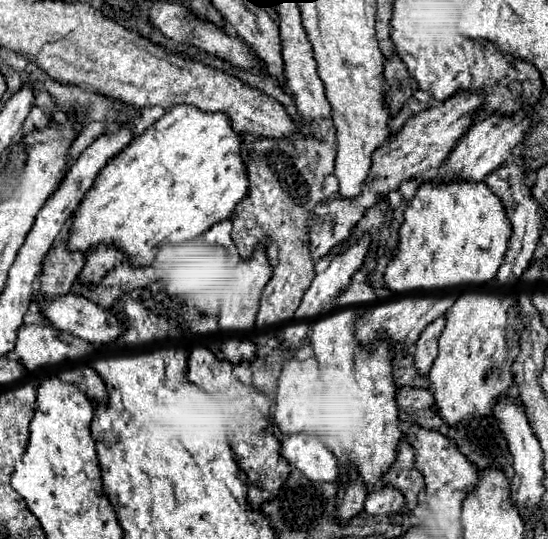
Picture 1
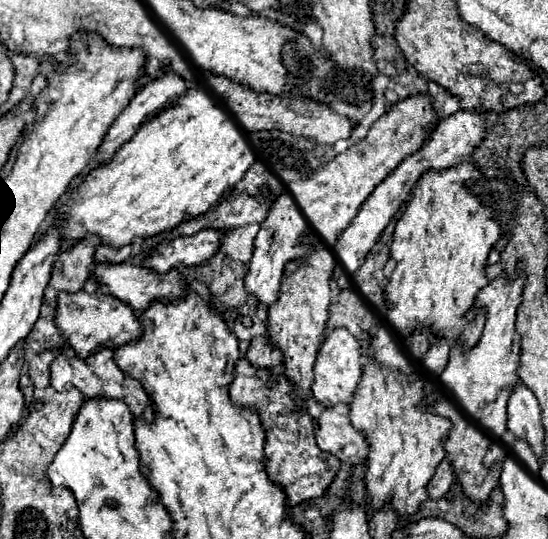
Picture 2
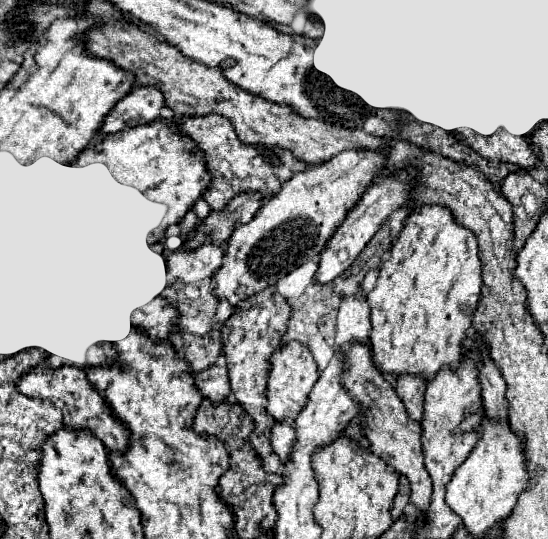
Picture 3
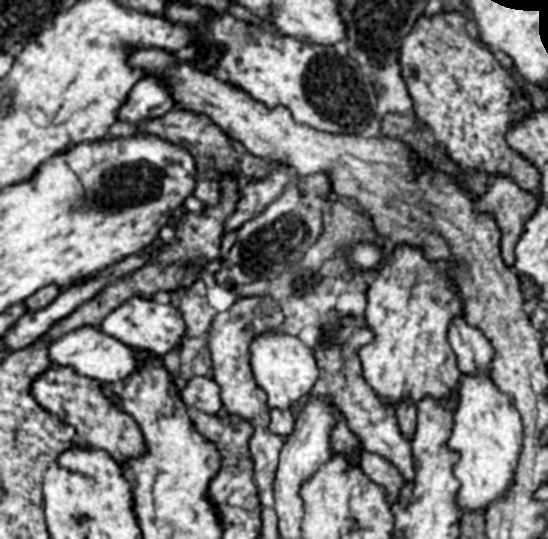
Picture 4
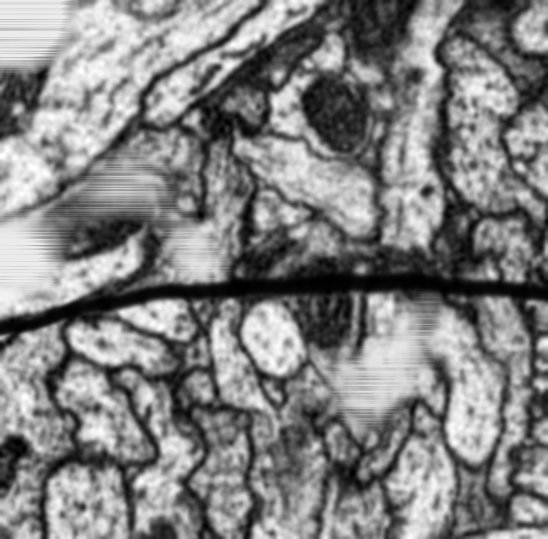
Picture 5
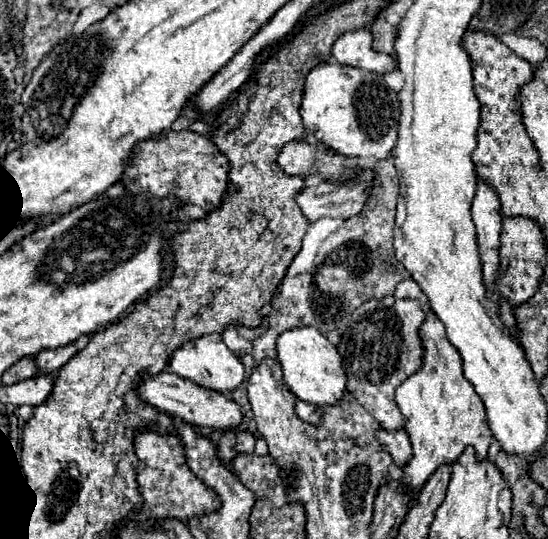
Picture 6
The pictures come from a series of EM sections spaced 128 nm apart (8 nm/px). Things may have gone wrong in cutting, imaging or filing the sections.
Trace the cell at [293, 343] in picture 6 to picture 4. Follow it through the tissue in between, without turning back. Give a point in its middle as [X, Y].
[284, 367]

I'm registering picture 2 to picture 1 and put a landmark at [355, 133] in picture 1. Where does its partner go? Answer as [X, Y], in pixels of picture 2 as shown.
[360, 108]

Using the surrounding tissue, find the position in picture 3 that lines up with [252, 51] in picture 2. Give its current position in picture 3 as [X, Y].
[251, 52]

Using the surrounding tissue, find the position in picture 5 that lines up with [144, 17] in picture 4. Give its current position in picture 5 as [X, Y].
[153, 20]

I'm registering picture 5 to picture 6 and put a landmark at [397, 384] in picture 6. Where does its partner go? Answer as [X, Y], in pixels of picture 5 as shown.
[346, 353]

